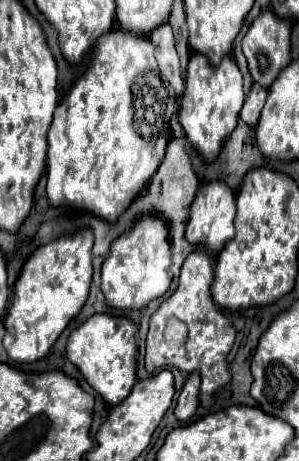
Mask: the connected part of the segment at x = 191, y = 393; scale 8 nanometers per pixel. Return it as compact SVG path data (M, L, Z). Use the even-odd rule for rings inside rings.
M193 371L189 375L189 379L185 381L185 387L183 387L179 401L177 401L177 407L175 407L175 417L179 421L185 421L195 413L195 409L199 405L199 387L201 387L199 371Z

